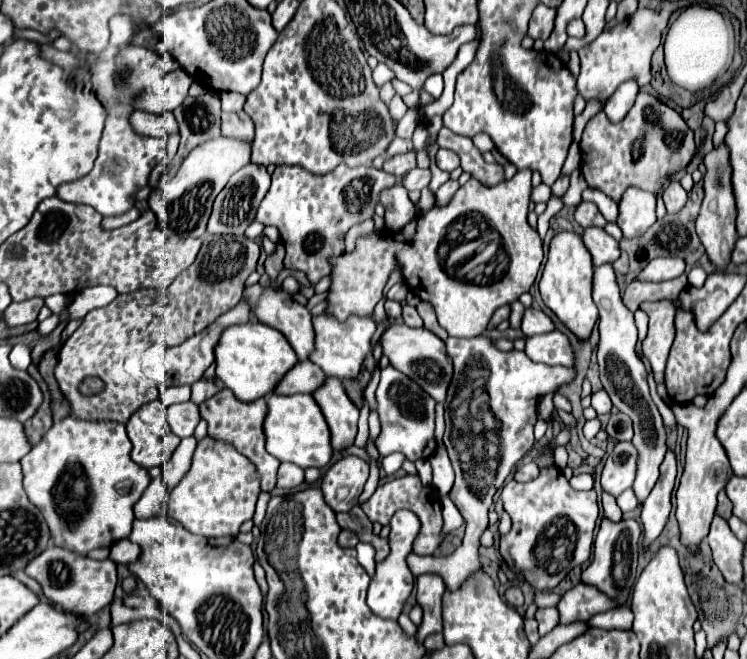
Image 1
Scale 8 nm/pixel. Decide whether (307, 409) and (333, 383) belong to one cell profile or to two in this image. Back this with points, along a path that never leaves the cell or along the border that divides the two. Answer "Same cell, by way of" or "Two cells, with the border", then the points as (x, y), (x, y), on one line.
Two cells, with the border (312, 394), (314, 400), (320, 405), (320, 410), (324, 413), (324, 418), (330, 427), (332, 448), (335, 451)

